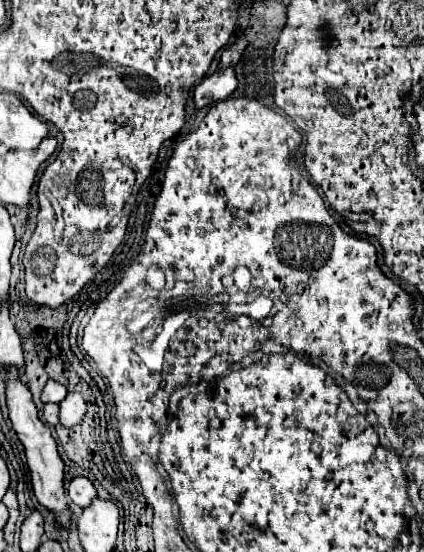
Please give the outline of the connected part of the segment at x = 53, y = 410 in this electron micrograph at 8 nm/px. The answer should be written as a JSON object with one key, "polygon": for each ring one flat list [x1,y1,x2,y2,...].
{"polygon":[[45,404,43,408,43,418,49,426,55,426,59,422,59,406,57,404]]}

